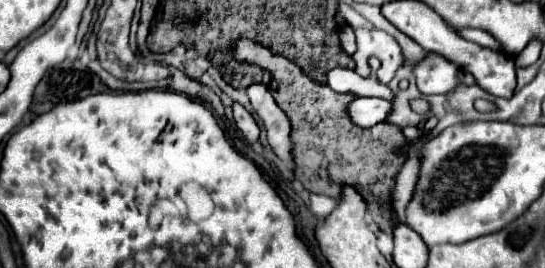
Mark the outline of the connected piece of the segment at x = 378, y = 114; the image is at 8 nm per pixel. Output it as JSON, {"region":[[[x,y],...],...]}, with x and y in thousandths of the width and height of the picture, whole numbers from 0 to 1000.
{"region":[[[653,362],[639,399],[639,422],[657,474],[683,474],[701,459],[712,444],[716,414],[719,384],[690,362]]]}

